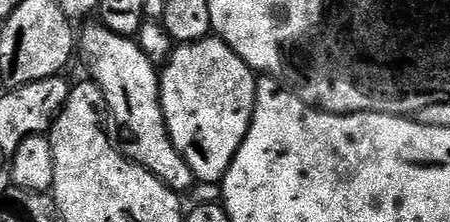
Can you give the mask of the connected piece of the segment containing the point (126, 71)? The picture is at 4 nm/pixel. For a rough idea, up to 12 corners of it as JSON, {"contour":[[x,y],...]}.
{"contour":[[100,23],[79,57],[133,142],[128,156],[185,195],[195,178],[169,137],[158,66]]}

